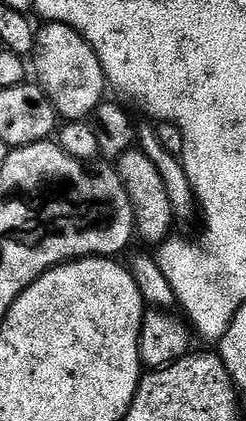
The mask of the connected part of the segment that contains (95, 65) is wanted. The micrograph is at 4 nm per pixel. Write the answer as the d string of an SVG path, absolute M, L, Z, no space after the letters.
M52 22L46 23L44 27L35 36L36 83L62 121L84 121L88 112L89 115L96 113L104 97L101 95L107 92L105 72L101 69L95 50L74 28Z

